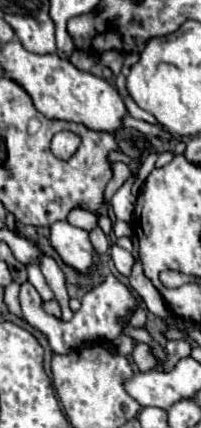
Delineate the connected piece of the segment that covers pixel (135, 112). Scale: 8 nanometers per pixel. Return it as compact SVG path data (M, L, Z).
M126 96L124 98L124 104L126 104L126 108L128 108L128 112L130 112L130 116L132 118L138 118L138 120L144 120L144 122L150 122L150 124L156 124L158 126L158 122L156 122L156 118L152 116L152 114L148 114L148 112L144 112L130 96Z

